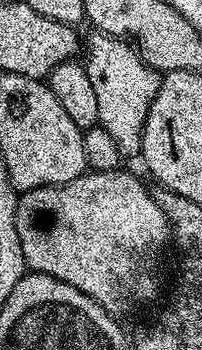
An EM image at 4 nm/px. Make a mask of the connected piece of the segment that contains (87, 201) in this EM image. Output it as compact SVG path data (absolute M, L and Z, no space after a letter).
M119 167L112 171L87 171L72 179L72 183L63 185L49 185L48 187L36 187L27 189L19 196L18 206L16 207L16 235L20 235L20 247L24 251L27 270L52 275L52 279L60 279L68 283L68 287L76 287L76 291L84 291L88 299L100 303L104 311L108 311L111 317L122 319L125 313L130 313L137 307L138 301L150 301L158 293L158 260L162 257L166 245L171 244L172 234L170 224L164 215L164 211L158 206L157 196L153 192L142 186L142 181L138 177L133 177L130 173L125 173L125 168Z

